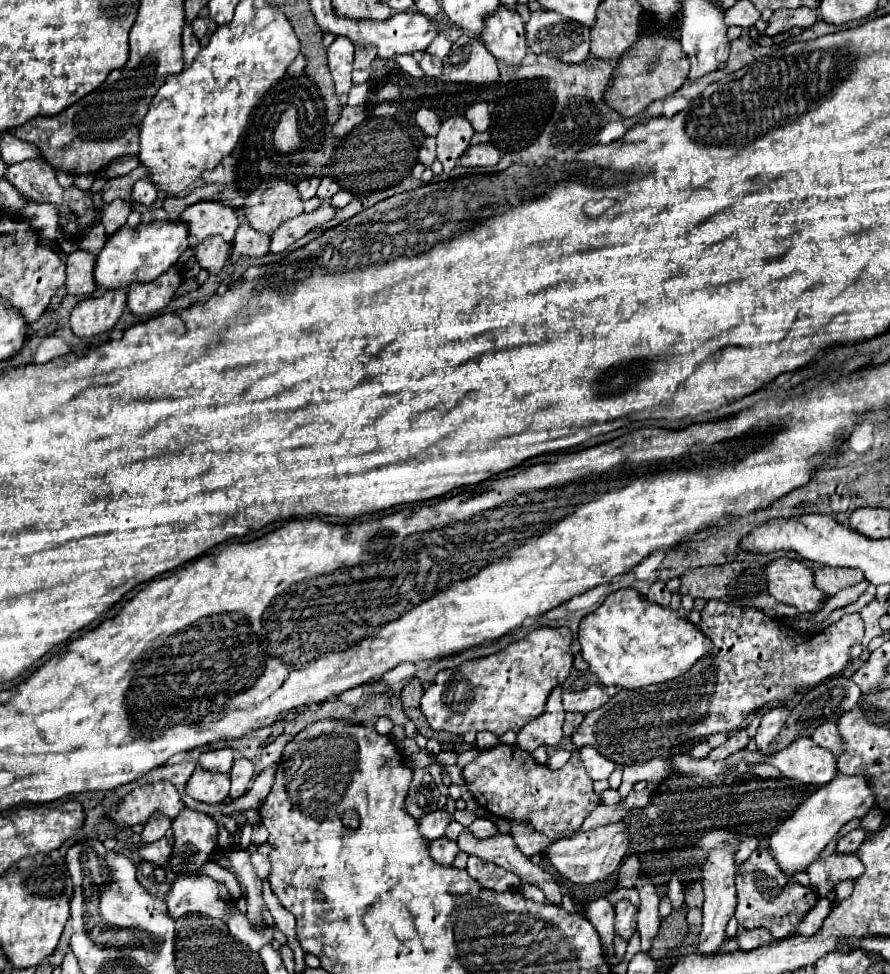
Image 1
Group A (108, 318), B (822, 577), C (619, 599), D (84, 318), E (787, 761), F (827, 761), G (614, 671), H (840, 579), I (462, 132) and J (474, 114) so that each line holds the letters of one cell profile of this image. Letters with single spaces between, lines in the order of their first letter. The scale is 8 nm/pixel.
A D
B H
C G
E F
I
J

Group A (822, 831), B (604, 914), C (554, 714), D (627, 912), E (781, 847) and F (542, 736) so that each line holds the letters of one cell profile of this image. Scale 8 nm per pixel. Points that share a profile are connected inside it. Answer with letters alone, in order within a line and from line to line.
A E
B
C F
D

